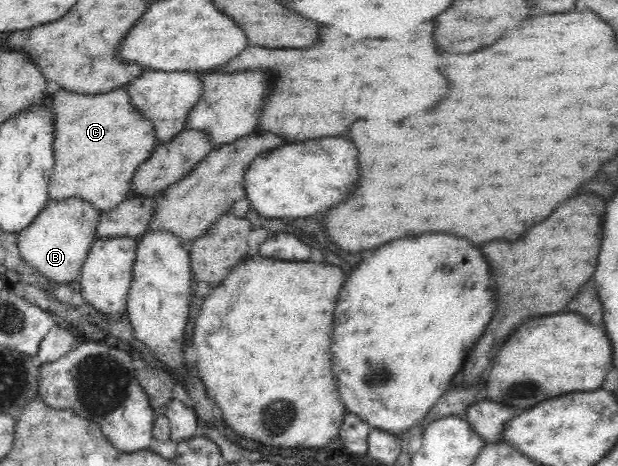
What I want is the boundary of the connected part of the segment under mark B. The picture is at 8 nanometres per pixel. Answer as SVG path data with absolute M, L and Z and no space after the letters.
M78 198L49 200L33 222L17 234L21 258L55 284L73 282L77 276L80 276L87 252L96 240L100 215L100 211L93 208L87 200Z

